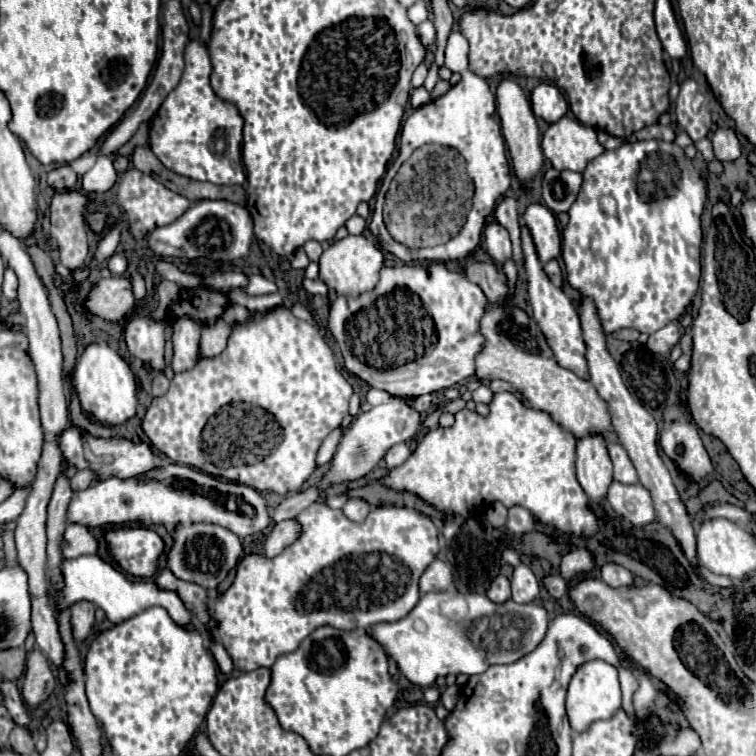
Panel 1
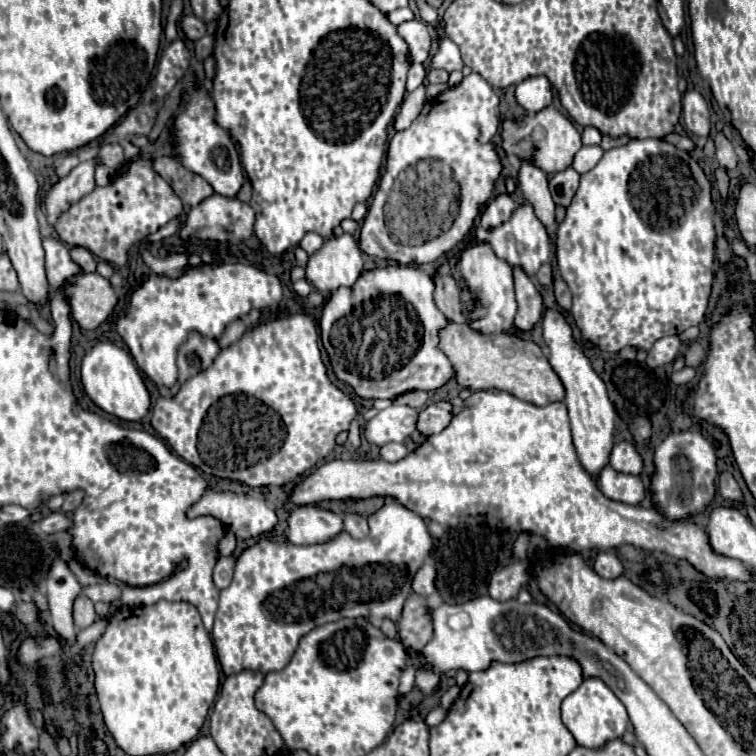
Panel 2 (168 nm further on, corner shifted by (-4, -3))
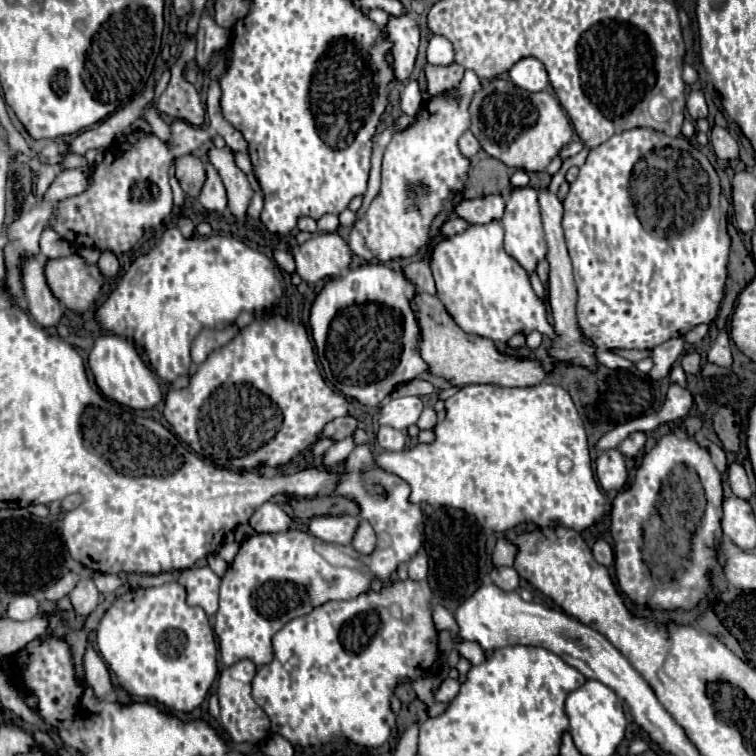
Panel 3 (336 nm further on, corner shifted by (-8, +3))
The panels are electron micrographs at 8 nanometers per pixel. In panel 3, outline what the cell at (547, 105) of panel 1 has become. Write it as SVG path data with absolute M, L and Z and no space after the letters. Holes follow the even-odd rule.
M531 56L521 58L519 62L515 62L511 66L509 78L513 80L513 84L517 84L517 86L521 86L523 90L529 90L529 92L541 92L549 84L543 64L537 58L531 58Z

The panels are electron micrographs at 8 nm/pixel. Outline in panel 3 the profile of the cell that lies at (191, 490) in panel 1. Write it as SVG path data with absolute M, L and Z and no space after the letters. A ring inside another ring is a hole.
M265 502L261 510L257 508L253 518L249 520L249 524L257 532L287 532L291 528L291 522L293 520L277 504L271 502Z

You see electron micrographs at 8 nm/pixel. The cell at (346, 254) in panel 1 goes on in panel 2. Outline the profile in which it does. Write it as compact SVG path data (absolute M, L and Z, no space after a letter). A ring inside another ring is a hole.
M343 234L343 236L329 238L319 252L309 256L307 282L311 282L315 286L315 290L319 290L319 292L323 292L323 290L335 292L339 286L351 288L357 282L357 278L361 276L363 268L365 268L365 254L359 248L359 242L351 234Z

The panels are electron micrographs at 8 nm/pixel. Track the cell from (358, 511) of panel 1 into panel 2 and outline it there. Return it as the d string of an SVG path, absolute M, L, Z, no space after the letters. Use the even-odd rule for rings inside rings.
M345 514L343 516L343 526L345 530L353 536L353 538L365 538L369 534L369 526L367 526L367 518L361 514Z

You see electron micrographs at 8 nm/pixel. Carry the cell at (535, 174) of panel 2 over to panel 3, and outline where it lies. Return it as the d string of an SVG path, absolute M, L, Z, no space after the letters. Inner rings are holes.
M547 188L539 190L539 204L541 204L541 216L543 216L543 226L545 226L545 240L547 240L547 262L549 262L549 306L553 312L553 328L557 338L551 340L551 346L547 354L555 360L569 362L575 366L583 366L589 372L595 372L599 362L595 356L595 348L583 342L581 328L577 324L577 314L575 314L575 304L577 304L577 288L575 280L571 274L571 258L567 254L565 238L563 238L563 228L561 228L561 218L563 218L563 204L561 200L551 194Z

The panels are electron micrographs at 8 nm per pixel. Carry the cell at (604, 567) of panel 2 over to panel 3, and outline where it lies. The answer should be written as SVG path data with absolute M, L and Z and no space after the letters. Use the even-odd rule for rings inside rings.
M597 540L593 544L593 558L603 564L603 566L611 566L613 564L613 550L605 540Z

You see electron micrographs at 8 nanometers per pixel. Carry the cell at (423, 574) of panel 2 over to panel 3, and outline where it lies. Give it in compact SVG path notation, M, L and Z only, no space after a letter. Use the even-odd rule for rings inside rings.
M417 554L415 558L411 558L407 570L409 570L409 578L413 578L413 580L425 580L427 578L427 570L429 570L427 556L425 554Z

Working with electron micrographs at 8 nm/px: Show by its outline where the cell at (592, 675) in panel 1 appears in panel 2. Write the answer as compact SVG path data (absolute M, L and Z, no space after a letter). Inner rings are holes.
M585 678L583 684L563 700L561 718L567 730L575 736L577 744L585 748L601 748L605 740L623 736L629 722L627 708L601 678Z

